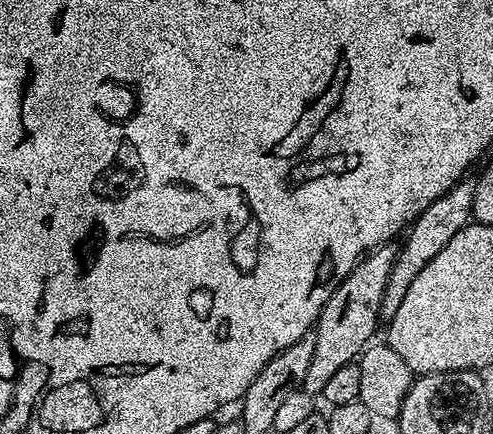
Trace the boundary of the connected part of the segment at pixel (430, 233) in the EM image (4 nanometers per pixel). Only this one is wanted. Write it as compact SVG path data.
M461 180L445 195L441 195L441 199L429 203L429 207L425 207L425 211L421 211L418 217L411 222L402 238L403 246L401 244L398 246L395 262L389 271L389 279L385 283L385 295L381 299L379 308L380 322L390 323L397 307L401 307L406 293L409 292L409 283L413 283L413 279L417 279L417 275L421 275L421 267L425 267L429 263L429 259L433 259L433 255L440 253L445 248L445 243L449 243L449 239L453 239L453 235L457 235L457 231L461 231L469 224L473 217L471 208L474 198L475 181Z

